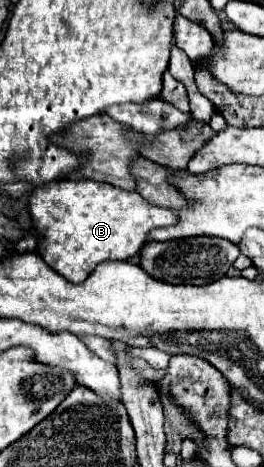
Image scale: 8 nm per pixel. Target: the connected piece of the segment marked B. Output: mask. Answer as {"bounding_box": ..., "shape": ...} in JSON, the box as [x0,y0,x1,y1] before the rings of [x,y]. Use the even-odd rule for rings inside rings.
{"bounding_box":[29,179,179,283],"shape":[[[93,179],[49,183],[49,187],[43,189],[37,187],[29,197],[29,211],[35,227],[43,235],[37,253],[51,269],[73,283],[85,281],[103,261],[131,259],[137,255],[151,229],[179,223],[173,209],[151,205],[137,191],[125,191]]]}

